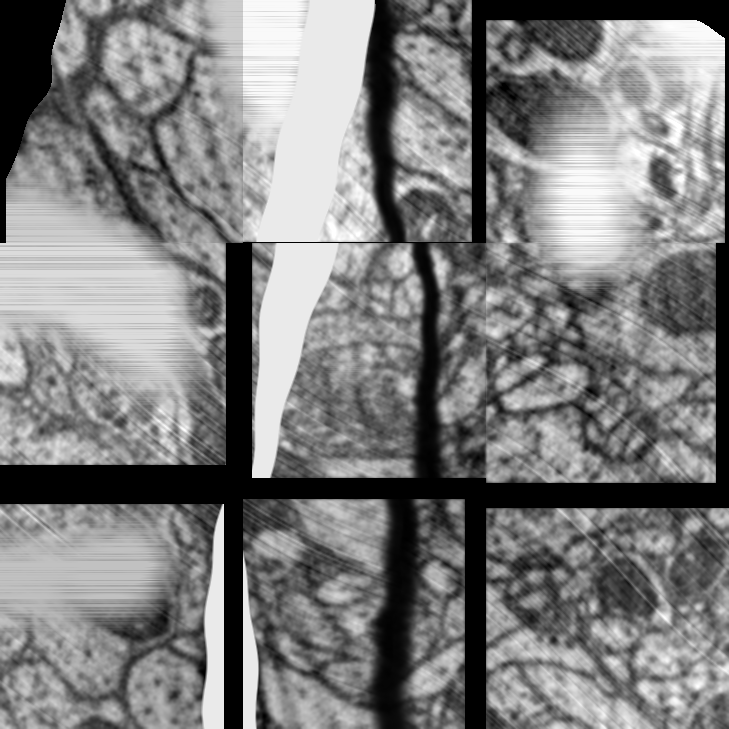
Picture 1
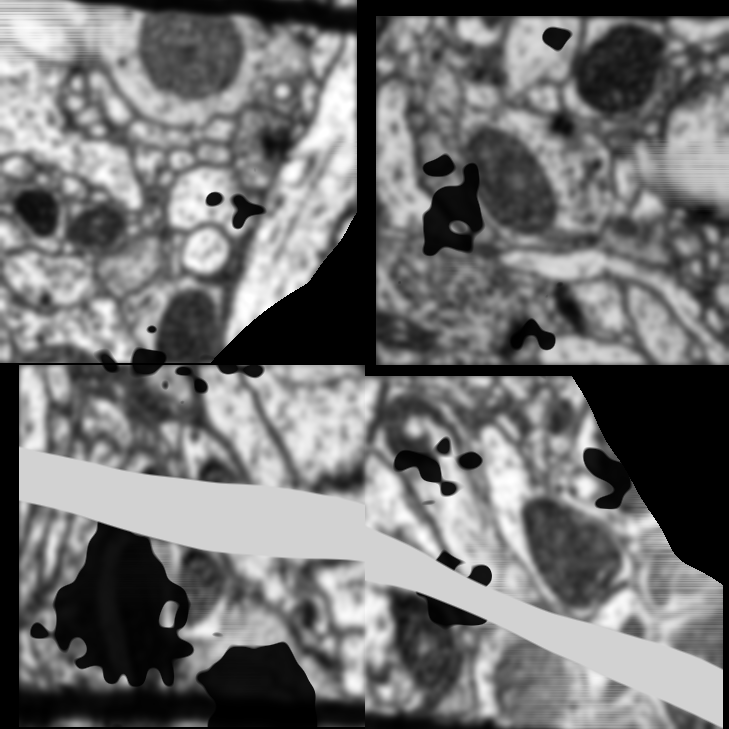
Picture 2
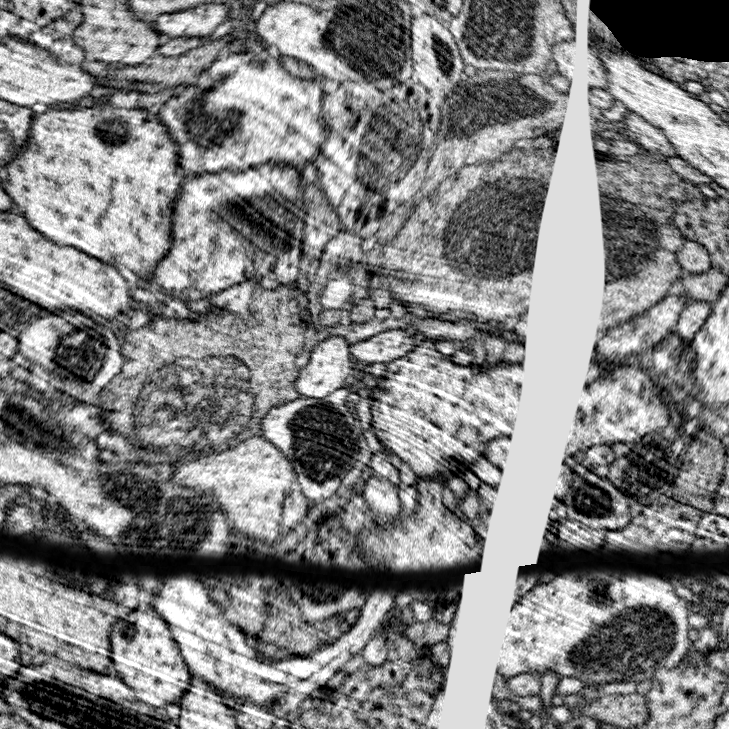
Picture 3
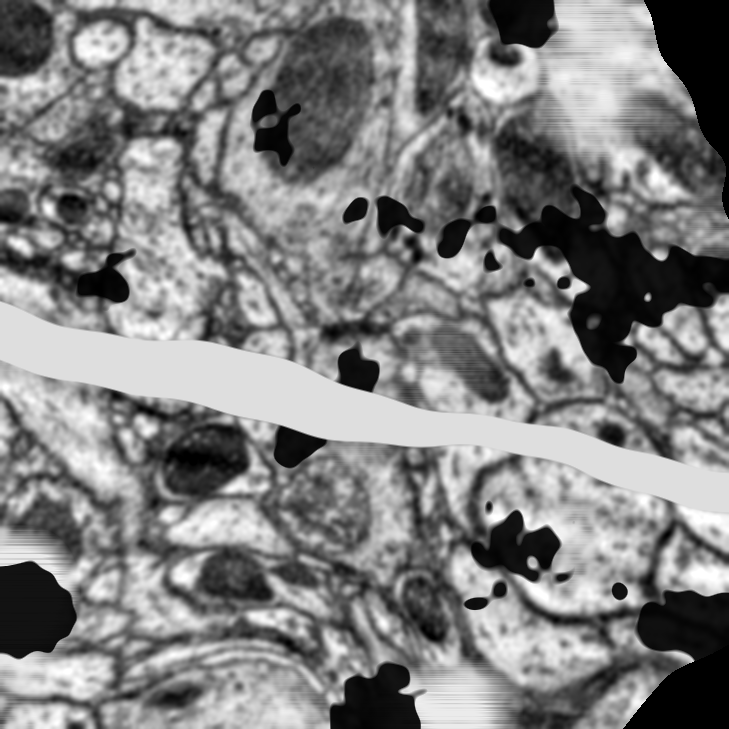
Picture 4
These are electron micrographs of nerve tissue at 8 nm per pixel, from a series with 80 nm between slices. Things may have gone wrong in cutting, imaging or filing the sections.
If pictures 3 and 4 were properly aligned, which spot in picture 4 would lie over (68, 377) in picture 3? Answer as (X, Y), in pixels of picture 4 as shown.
(408, 618)

